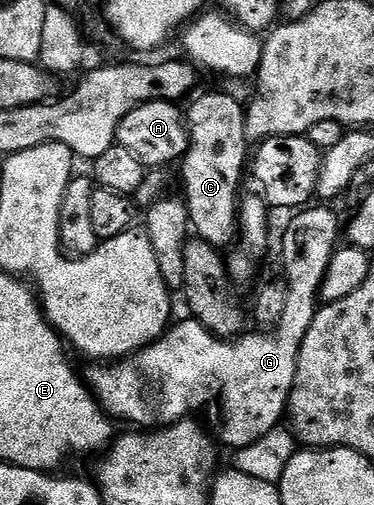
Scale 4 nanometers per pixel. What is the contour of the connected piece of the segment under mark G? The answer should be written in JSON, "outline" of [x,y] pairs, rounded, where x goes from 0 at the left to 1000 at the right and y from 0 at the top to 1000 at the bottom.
{"outline":[[[824,408],[810,416],[794,418],[789,426],[783,426],[791,430],[773,440],[770,453],[759,459],[759,485],[751,487],[749,499],[759,505],[759,539],[754,539],[754,550],[770,562],[770,580],[765,582],[765,606],[754,614],[754,638],[743,638],[743,646],[725,653],[674,653],[674,659],[666,655],[660,661],[644,663],[636,677],[602,677],[591,667],[570,665],[561,653],[551,653],[551,646],[540,646],[540,638],[529,638],[511,630],[495,630],[495,634],[473,632],[425,673],[412,675],[409,681],[398,681],[396,687],[364,699],[361,705],[345,705],[318,717],[249,719],[243,723],[246,731],[235,737],[235,745],[230,737],[230,758],[246,782],[254,784],[257,794],[267,800],[267,806],[289,818],[302,834],[318,836],[318,832],[334,832],[342,844],[372,844],[377,850],[396,851],[409,844],[471,840],[479,832],[495,830],[505,820],[524,820],[532,808],[545,808],[553,800],[578,800],[588,792],[588,863],[583,855],[583,871],[596,885],[602,879],[612,891],[668,883],[668,875],[690,875],[690,867],[722,859],[722,851],[751,846],[754,834],[762,830],[770,812],[770,790],[786,772],[786,749],[797,733],[797,701],[807,685],[807,669],[818,669],[818,653],[829,653],[829,638],[840,638],[845,614],[858,608],[856,568],[872,550],[872,535],[882,527],[888,507],[898,501],[904,489],[904,477],[898,477],[898,473],[904,473],[906,467],[912,473],[914,467],[914,436],[909,444],[906,432],[877,414],[885,410],[834,410],[837,408]]]}

